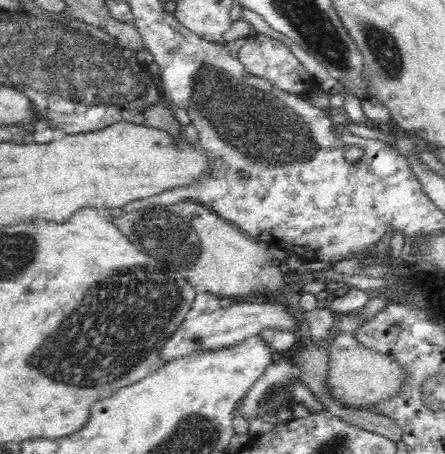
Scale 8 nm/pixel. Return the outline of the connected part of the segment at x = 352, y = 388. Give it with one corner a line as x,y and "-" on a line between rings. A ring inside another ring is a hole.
344,332
334,338
330,349
330,362
328,362
327,381
325,387
331,397
344,406
356,410
367,409
382,399
392,396
403,383
404,371
385,355
361,347
353,339
353,332

